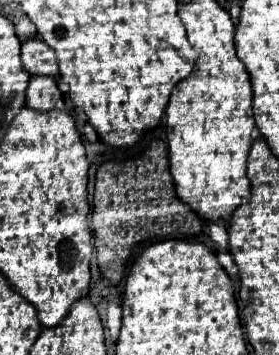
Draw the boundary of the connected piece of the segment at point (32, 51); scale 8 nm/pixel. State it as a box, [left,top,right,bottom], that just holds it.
[21,35,57,75]

